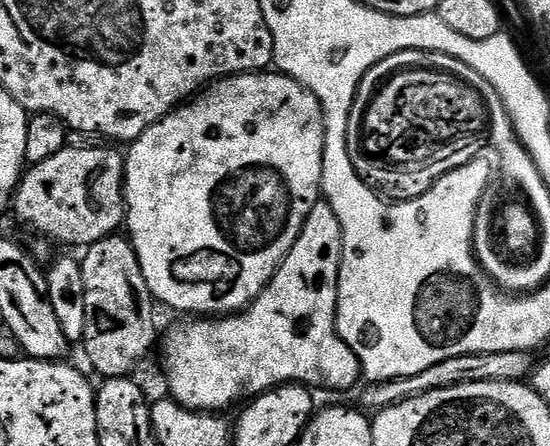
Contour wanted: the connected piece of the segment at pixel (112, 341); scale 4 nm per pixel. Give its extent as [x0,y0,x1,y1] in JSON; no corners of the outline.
[80,235,158,379]

